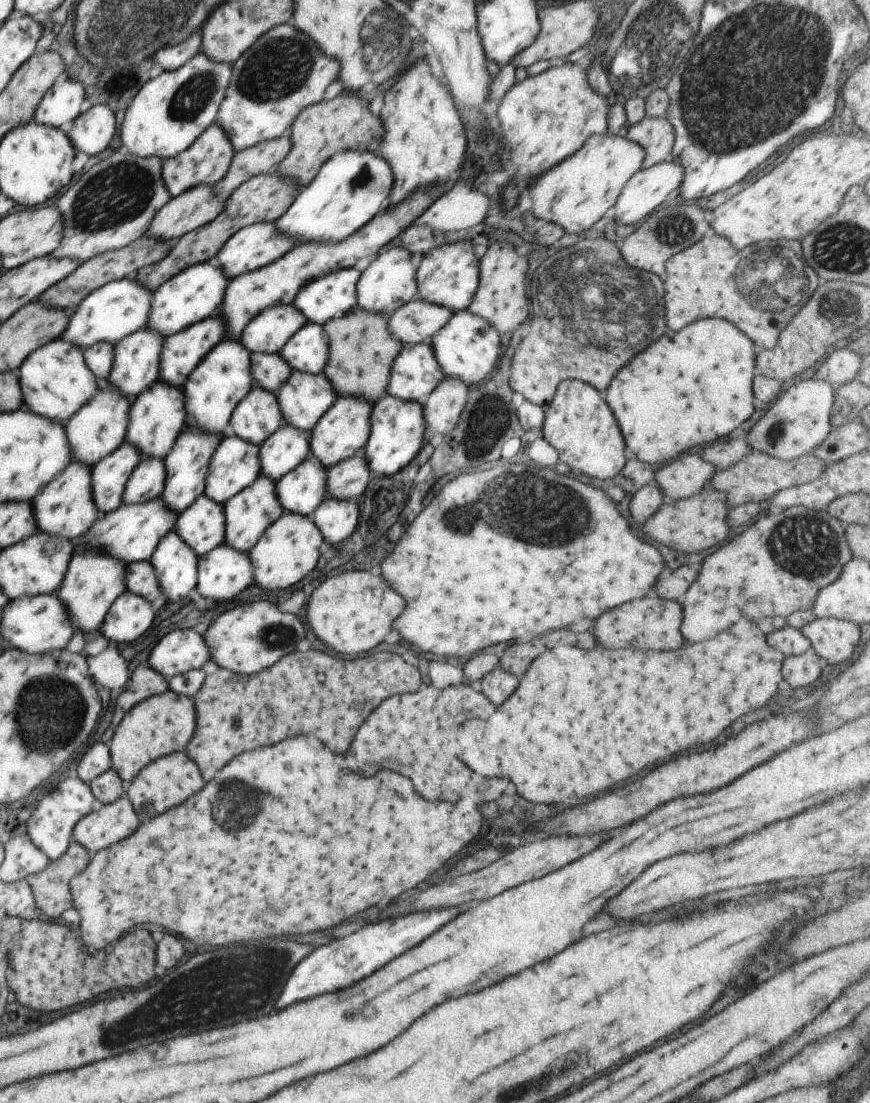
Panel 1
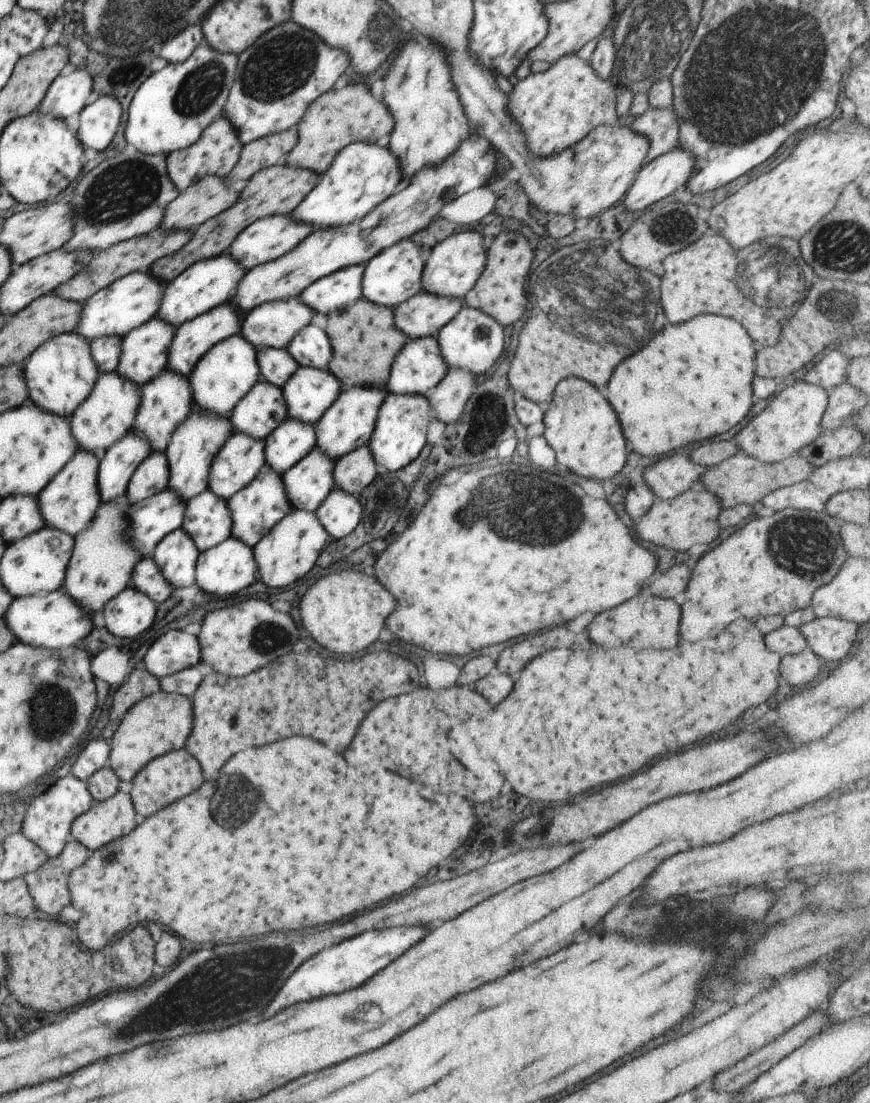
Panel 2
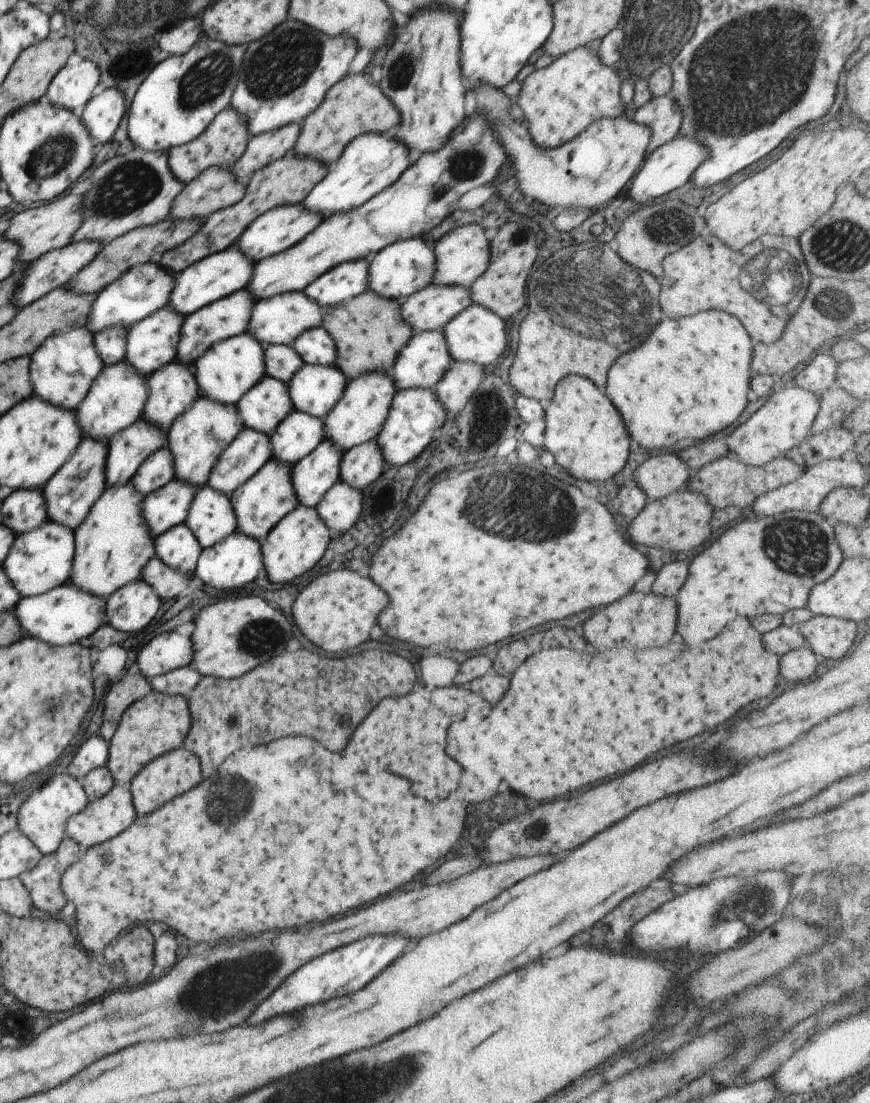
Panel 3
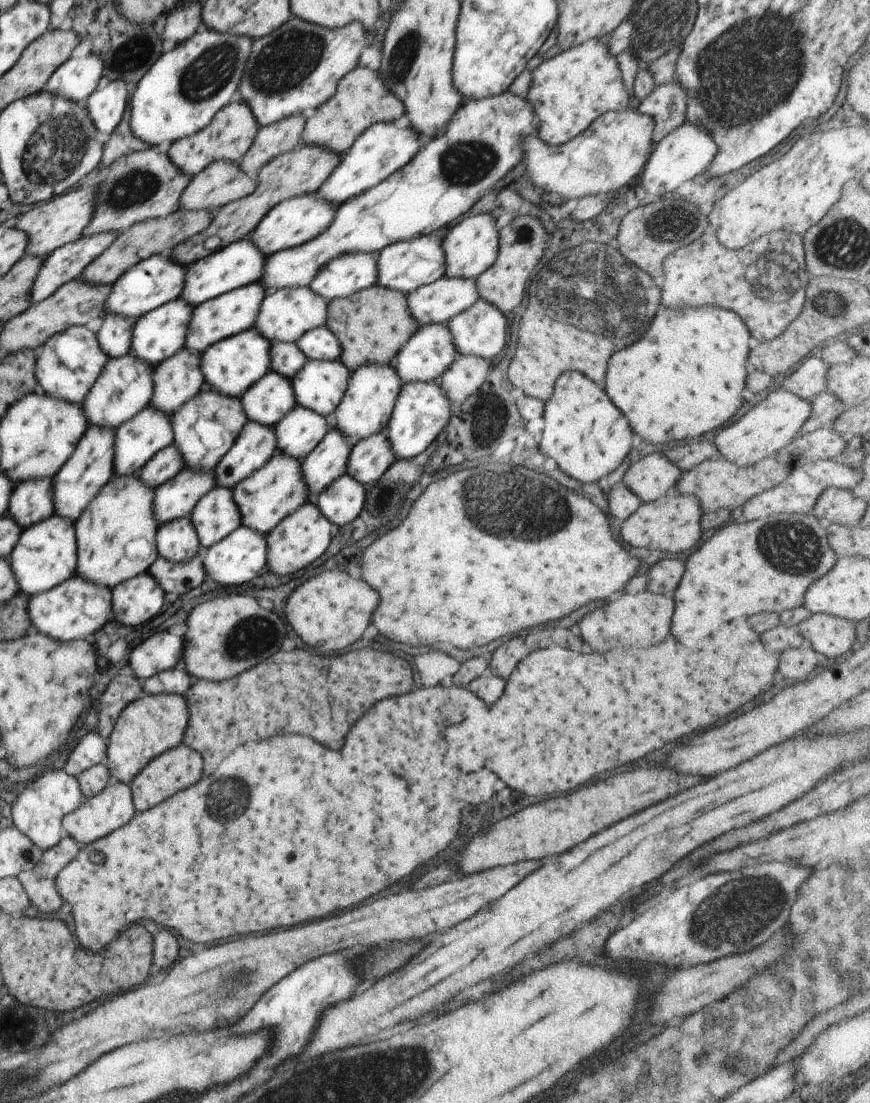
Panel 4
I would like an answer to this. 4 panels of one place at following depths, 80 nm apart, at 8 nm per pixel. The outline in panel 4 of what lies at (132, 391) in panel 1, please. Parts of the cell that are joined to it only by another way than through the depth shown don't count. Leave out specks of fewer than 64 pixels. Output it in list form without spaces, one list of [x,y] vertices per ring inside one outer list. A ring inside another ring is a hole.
[[[179,297],[136,320],[130,342],[130,352],[136,356],[136,360],[144,360],[144,364],[154,369],[170,356],[176,355],[176,352],[184,347],[188,324],[192,320],[192,310],[194,308]]]

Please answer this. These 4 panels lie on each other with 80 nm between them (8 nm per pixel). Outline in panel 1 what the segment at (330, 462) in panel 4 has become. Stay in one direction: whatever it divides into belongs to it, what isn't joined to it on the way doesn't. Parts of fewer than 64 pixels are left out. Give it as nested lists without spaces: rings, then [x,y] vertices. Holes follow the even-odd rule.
[[[310,455],[297,468],[276,481],[276,494],[284,513],[312,517],[326,498],[326,474],[327,469]]]

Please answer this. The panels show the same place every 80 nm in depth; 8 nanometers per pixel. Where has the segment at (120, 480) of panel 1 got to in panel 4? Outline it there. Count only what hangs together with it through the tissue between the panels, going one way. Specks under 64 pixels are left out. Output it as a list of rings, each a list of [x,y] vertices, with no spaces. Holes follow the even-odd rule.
[[[148,406],[132,420],[124,422],[115,432],[114,444],[114,472],[117,476],[130,476],[138,474],[144,464],[155,456],[160,450],[173,445],[174,438],[172,432],[171,416],[162,414],[160,410]]]

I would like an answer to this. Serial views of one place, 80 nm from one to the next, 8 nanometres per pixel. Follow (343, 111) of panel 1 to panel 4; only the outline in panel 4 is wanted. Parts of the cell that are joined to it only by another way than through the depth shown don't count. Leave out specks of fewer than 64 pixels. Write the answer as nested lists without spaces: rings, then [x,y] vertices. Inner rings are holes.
[[[357,67],[347,76],[340,78],[334,96],[326,100],[316,109],[314,115],[306,120],[302,142],[308,146],[326,148],[342,158],[352,147],[354,140],[368,128],[374,124],[390,124],[400,119],[405,114],[404,104],[384,86],[386,84],[380,78],[380,73],[377,74],[371,68]]]

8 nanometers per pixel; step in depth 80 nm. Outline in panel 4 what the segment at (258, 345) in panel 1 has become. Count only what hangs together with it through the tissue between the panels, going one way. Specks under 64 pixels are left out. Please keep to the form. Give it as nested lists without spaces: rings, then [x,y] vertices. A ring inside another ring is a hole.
[[[309,286],[306,288],[282,288],[269,293],[262,302],[256,316],[254,330],[268,342],[296,343],[306,332],[325,327],[328,317],[328,301],[316,296]]]

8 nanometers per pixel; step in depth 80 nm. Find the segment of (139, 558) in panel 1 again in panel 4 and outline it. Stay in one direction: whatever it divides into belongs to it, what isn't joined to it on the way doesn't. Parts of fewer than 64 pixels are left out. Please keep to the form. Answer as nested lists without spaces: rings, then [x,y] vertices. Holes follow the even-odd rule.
[[[192,468],[183,469],[176,477],[154,489],[152,512],[156,524],[162,526],[189,517],[196,502],[215,487],[213,470],[196,472]]]

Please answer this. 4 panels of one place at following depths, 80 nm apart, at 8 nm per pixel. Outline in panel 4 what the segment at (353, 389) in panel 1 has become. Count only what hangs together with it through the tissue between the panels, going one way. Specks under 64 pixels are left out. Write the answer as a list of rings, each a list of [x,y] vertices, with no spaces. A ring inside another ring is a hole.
[[[375,285],[346,300],[330,301],[327,305],[325,327],[338,338],[342,348],[339,361],[350,372],[364,364],[392,364],[404,344],[407,344],[420,328],[409,312],[407,296],[384,286]]]

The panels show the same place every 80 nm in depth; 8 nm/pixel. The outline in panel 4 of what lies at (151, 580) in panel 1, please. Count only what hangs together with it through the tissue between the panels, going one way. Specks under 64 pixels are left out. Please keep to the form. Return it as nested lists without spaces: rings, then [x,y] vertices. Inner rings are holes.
[[[201,552],[194,556],[194,560],[186,560],[184,564],[174,564],[159,557],[147,572],[164,590],[164,594],[174,593],[178,596],[198,588],[206,578]]]

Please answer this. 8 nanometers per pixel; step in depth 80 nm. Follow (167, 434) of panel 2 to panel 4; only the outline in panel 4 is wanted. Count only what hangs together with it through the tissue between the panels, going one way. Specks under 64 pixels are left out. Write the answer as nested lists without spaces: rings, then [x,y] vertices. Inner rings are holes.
[[[182,348],[176,355],[154,368],[154,389],[150,406],[173,416],[205,388],[200,372],[200,355]]]

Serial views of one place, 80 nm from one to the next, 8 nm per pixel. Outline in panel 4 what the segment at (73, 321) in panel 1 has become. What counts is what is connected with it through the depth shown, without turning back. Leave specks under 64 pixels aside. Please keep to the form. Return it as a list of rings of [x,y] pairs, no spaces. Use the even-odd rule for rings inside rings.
[[[158,254],[131,267],[119,280],[112,284],[112,292],[104,300],[104,316],[124,316],[138,320],[142,316],[180,297],[188,267],[176,264],[167,254]]]

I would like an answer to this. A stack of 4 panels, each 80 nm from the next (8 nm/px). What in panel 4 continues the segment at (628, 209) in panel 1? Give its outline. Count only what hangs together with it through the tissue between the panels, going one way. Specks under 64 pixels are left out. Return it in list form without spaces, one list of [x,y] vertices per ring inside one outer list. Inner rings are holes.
[[[685,121],[678,130],[670,132],[666,138],[656,144],[646,165],[642,168],[643,172],[640,172],[640,186],[648,194],[654,196],[670,194],[687,180],[700,180],[700,176],[705,173],[710,162],[714,160],[717,151],[716,142],[712,140],[712,136],[706,130],[702,130],[694,124],[690,126],[690,122]]]

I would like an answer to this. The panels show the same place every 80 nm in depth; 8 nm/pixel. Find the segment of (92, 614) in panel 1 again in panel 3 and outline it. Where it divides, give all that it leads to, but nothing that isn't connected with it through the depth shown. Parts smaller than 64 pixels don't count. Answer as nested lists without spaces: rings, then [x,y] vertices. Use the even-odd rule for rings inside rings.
[[[131,483],[112,486],[103,491],[88,511],[86,518],[74,530],[75,555],[71,570],[70,583],[74,583],[86,592],[106,599],[125,584],[138,580],[151,558],[156,557],[155,540],[143,517],[145,496],[133,488]]]

